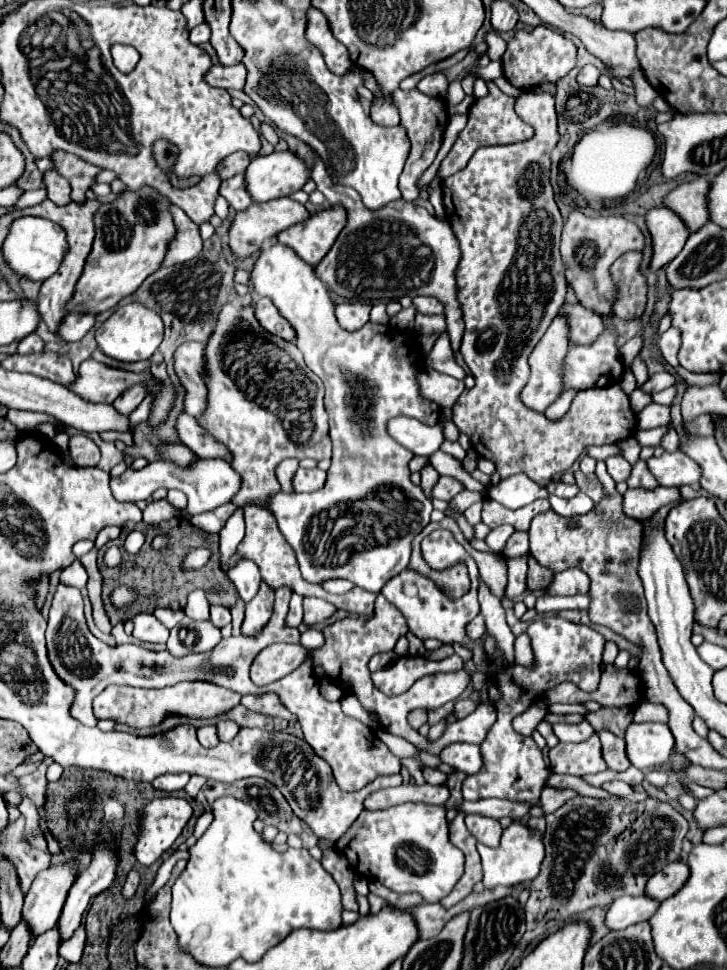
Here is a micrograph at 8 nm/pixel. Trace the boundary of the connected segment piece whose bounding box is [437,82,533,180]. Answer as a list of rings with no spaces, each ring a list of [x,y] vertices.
[[[487,82],[487,88],[489,88],[489,94],[483,96],[483,98],[477,98],[473,102],[473,106],[467,112],[469,122],[467,122],[465,130],[459,134],[457,142],[453,144],[449,154],[443,158],[443,162],[439,166],[439,172],[437,172],[441,180],[445,180],[445,178],[453,176],[455,172],[463,170],[467,166],[467,162],[471,160],[471,156],[475,154],[475,150],[479,150],[487,144],[489,146],[493,146],[493,144],[515,144],[515,142],[525,142],[533,136],[533,128],[529,124],[525,124],[513,110],[515,98],[503,94],[493,82]]]

